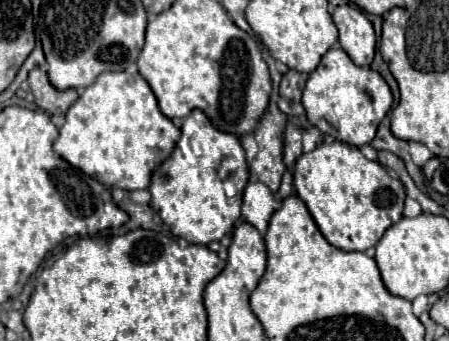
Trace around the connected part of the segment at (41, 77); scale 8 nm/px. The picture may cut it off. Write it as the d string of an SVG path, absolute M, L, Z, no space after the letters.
M35 67L31 73L29 73L29 87L31 87L31 93L35 97L35 103L55 115L55 113L67 113L67 109L77 101L77 91L75 89L65 89L65 91L59 91L55 89L49 79L47 79L47 73L41 69L41 67Z

